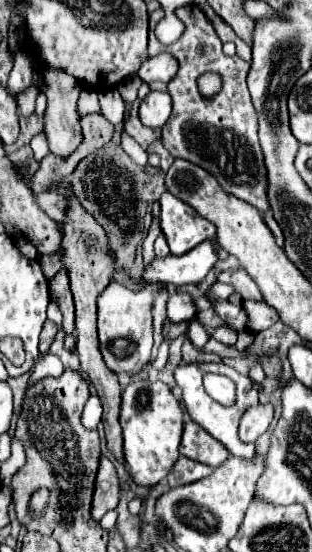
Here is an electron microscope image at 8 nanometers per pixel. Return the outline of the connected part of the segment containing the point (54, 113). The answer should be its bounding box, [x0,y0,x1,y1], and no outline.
[39,70,83,158]

